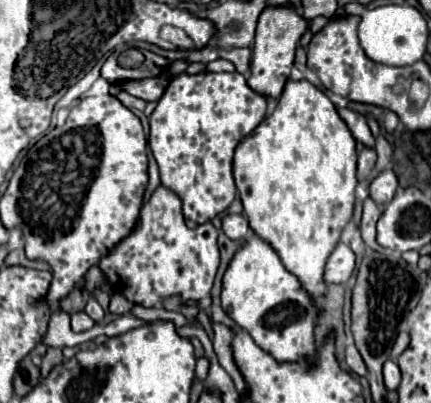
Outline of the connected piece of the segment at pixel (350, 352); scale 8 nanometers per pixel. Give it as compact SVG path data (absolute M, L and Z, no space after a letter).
M350 344L350 346L346 348L346 364L348 364L348 368L350 368L354 374L366 376L366 364L362 362L362 356L360 356L360 352L356 350L354 344Z

